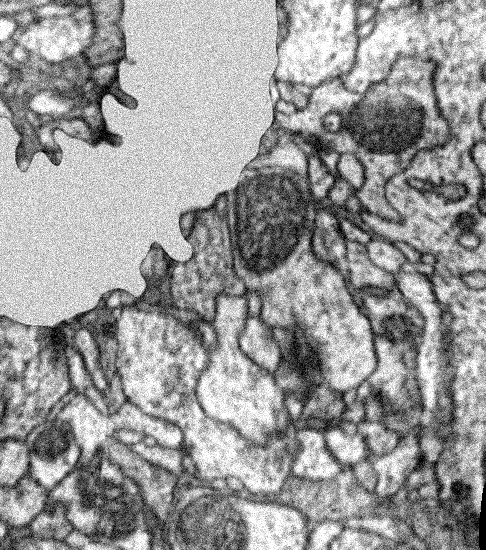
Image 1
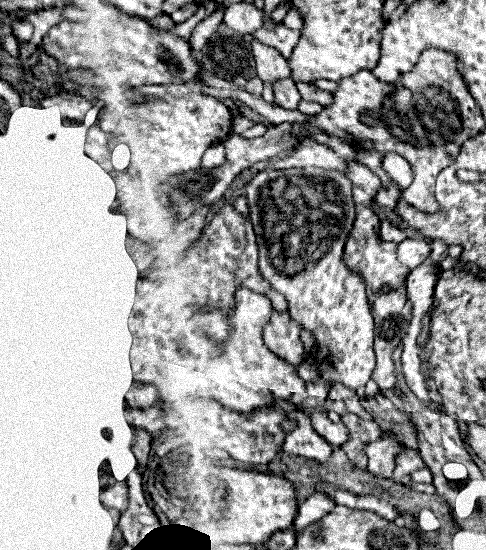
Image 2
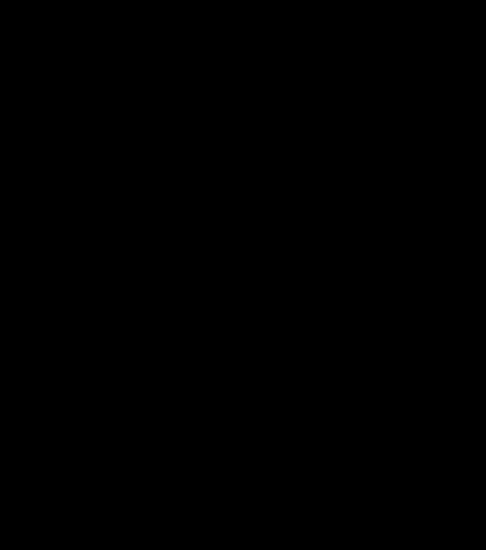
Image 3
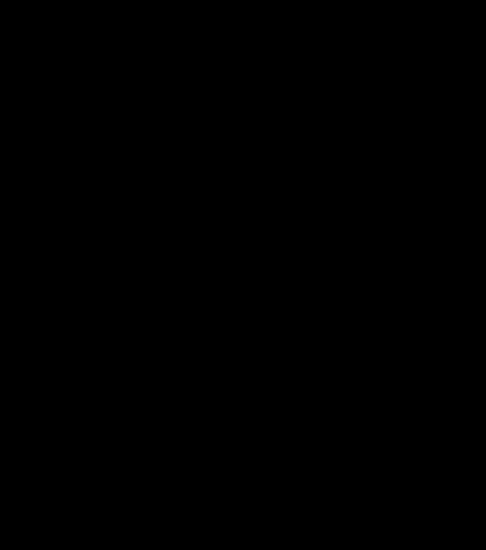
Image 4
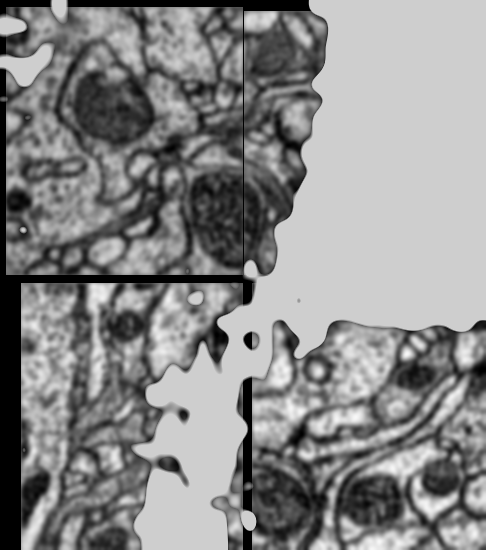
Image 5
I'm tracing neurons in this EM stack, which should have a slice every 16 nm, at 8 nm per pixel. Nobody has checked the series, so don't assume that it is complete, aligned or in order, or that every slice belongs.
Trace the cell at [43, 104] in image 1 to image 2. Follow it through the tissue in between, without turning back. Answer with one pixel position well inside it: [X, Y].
[72, 108]

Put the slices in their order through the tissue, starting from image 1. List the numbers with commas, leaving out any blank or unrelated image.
1, 2, 5

